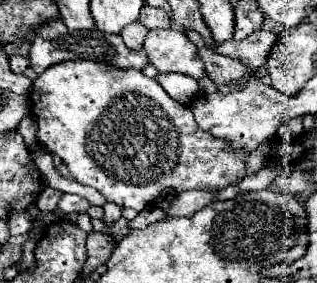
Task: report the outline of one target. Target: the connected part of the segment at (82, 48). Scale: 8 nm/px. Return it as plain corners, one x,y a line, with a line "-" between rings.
53,21
53,23
45,23
43,27
39,27
35,31
35,39
29,51
29,65
35,69
35,73
43,73
47,67
61,63
61,61
77,61
77,59
85,59
85,61
99,61
99,63
109,63
115,67
133,67
133,69
143,69
149,61
147,55
143,51
133,51
129,49
121,35
105,35
103,31
97,29
89,29
89,31
69,31
65,27
63,21

